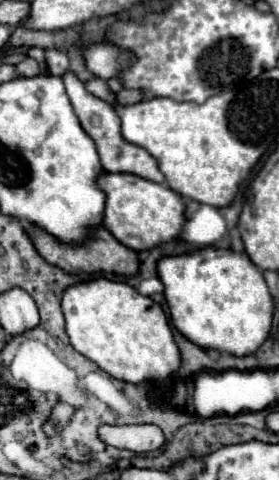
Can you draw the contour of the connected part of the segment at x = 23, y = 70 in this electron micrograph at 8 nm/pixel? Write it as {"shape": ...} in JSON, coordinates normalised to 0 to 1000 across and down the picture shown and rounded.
{"shape":[[[86,119],[86,127],[72,127],[57,135],[57,148],[79,160],[129,160],[129,156],[143,156],[143,140],[136,140],[136,131],[115,119]]]}

